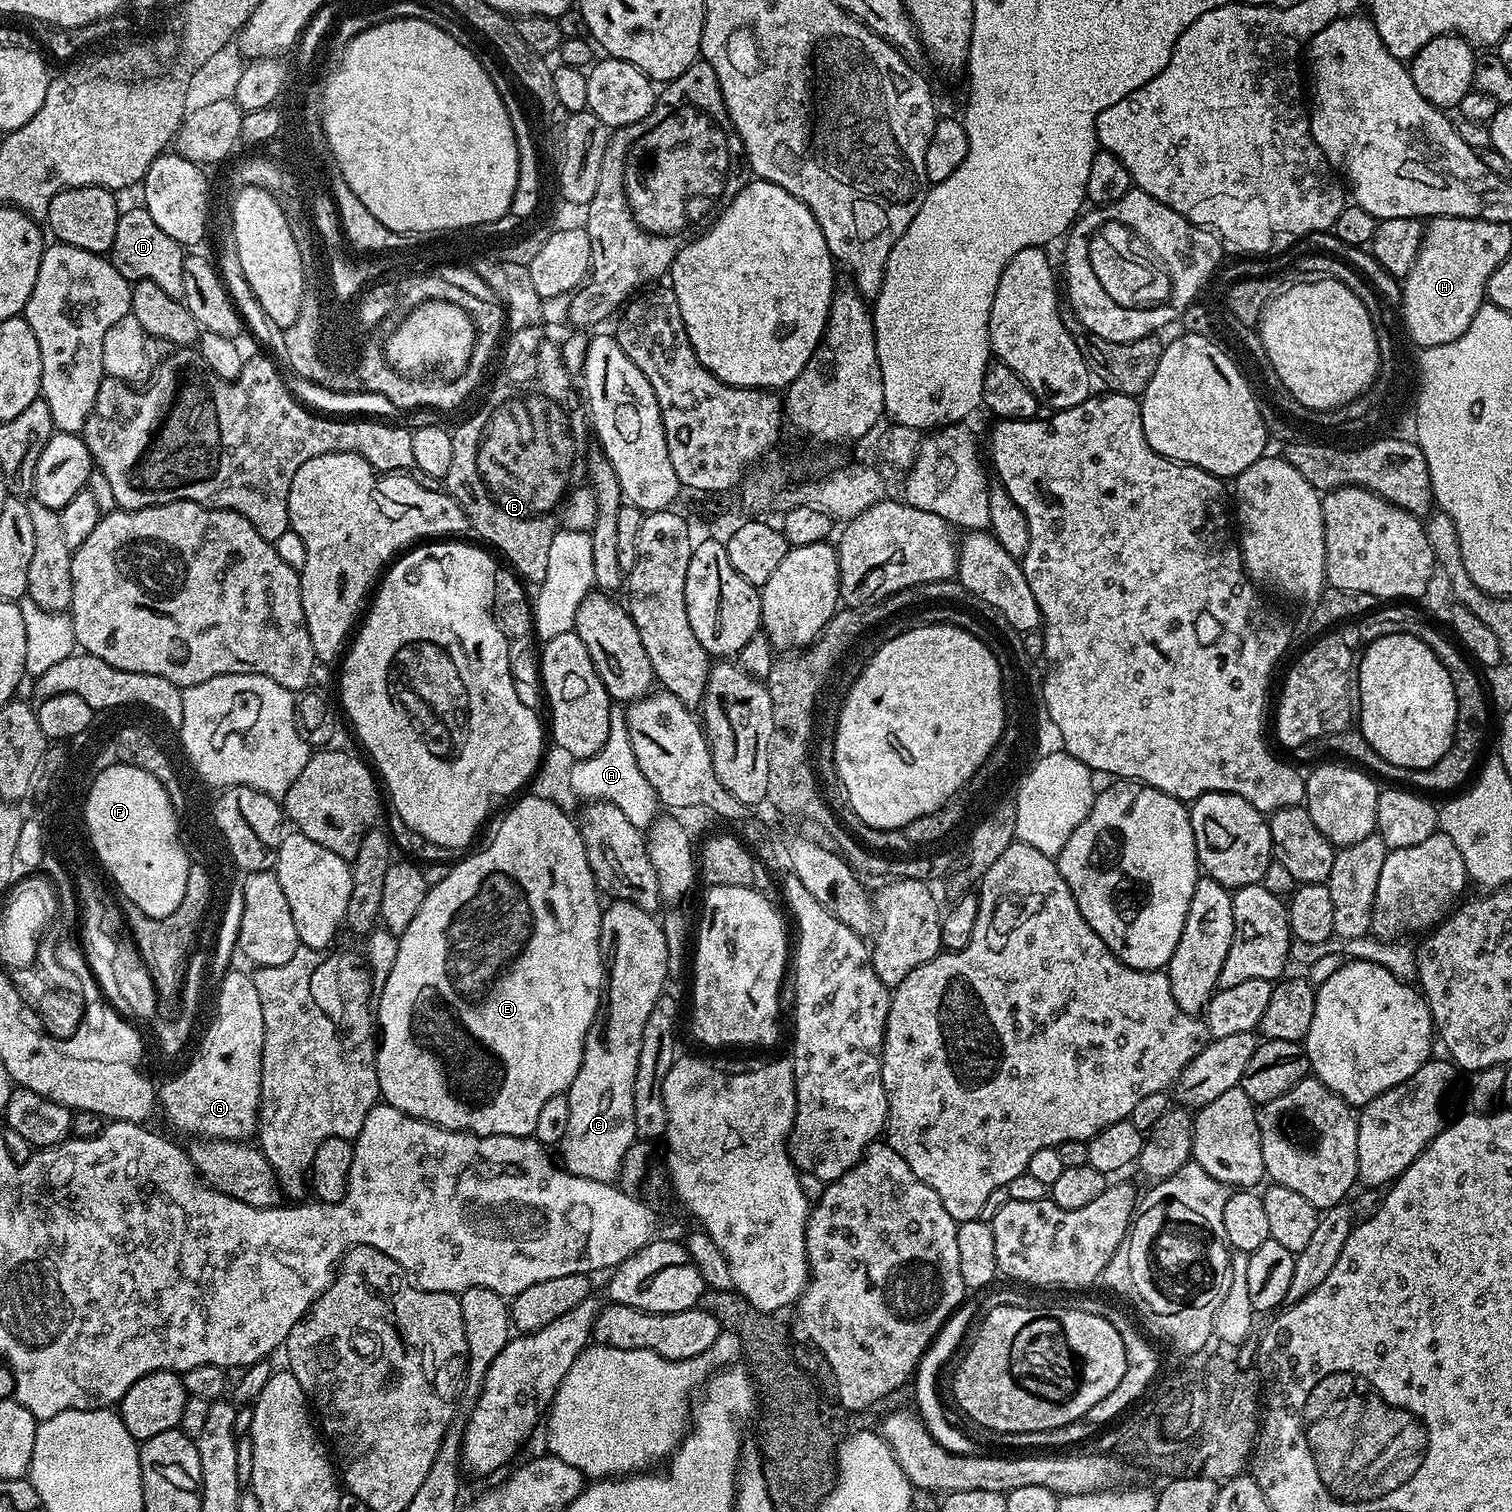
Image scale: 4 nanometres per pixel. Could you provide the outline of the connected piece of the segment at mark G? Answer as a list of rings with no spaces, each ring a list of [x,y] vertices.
[[[228,970],[219,977],[220,989],[216,992],[216,1017],[204,1036],[204,1045],[189,1068],[184,1068],[173,1080],[168,1080],[158,1088],[158,1104],[168,1115],[168,1120],[180,1132],[189,1132],[192,1138],[210,1140],[235,1140],[244,1142],[248,1135],[258,1128],[260,1114],[260,1087],[262,1086],[262,1050],[264,1049],[264,1023],[262,1022],[262,1002],[254,982],[246,971]]]

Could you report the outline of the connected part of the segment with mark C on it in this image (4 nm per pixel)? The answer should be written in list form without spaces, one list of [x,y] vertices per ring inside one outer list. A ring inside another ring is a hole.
[[[613,899],[611,903],[600,913],[600,951],[610,957],[610,967],[606,972],[606,1015],[603,1017],[604,1029],[600,1032],[604,1048],[588,1046],[584,1049],[582,1066],[578,1066],[578,1074],[566,1093],[570,1126],[566,1126],[566,1134],[558,1145],[559,1151],[564,1151],[562,1164],[567,1171],[603,1184],[619,1177],[622,1158],[638,1139],[634,1126],[634,1078],[638,1070],[638,1054],[642,1050],[642,1030],[646,1030],[650,1010],[654,1010],[661,996],[665,995],[664,984],[669,983],[666,934],[661,921],[653,913],[625,900]]]

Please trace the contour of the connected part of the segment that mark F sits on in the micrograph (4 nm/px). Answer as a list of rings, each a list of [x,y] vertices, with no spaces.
[[[112,765],[89,785],[82,817],[97,858],[120,887],[119,895],[150,918],[171,918],[182,906],[190,863],[171,800],[158,779],[144,769]]]

